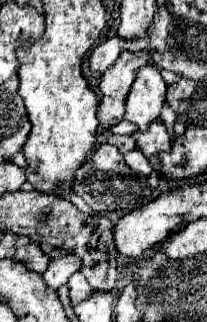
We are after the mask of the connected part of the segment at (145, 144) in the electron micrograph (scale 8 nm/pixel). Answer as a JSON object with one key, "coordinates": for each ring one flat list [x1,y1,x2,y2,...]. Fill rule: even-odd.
{"coordinates":[[160,120,152,122,148,132,136,132,134,138,136,138,138,150,142,150,142,154,152,162,158,160,160,152,166,152,172,148,170,134,166,132,166,126]]}

